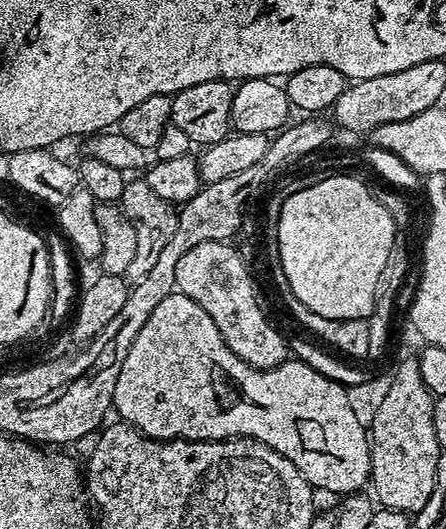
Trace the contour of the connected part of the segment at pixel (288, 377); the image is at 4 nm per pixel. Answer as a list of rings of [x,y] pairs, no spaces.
[[[175,291],[156,310],[152,310],[152,316],[144,322],[144,328],[140,334],[136,334],[136,342],[128,350],[124,358],[124,366],[120,366],[120,378],[116,378],[116,390],[114,391],[114,402],[112,405],[115,413],[119,412],[121,419],[133,428],[138,429],[146,436],[154,440],[228,440],[231,438],[245,438],[248,440],[259,440],[262,444],[267,444],[272,450],[276,450],[284,458],[288,458],[304,474],[304,478],[315,489],[326,492],[338,492],[337,494],[349,494],[360,492],[367,487],[370,478],[370,437],[367,425],[362,424],[358,417],[358,412],[354,409],[354,404],[350,401],[351,393],[343,385],[337,384],[334,380],[324,378],[312,366],[308,366],[303,360],[297,358],[287,358],[283,364],[275,368],[254,368],[244,358],[240,358],[232,352],[224,342],[220,330],[216,330],[216,322],[192,302],[184,293]]]

